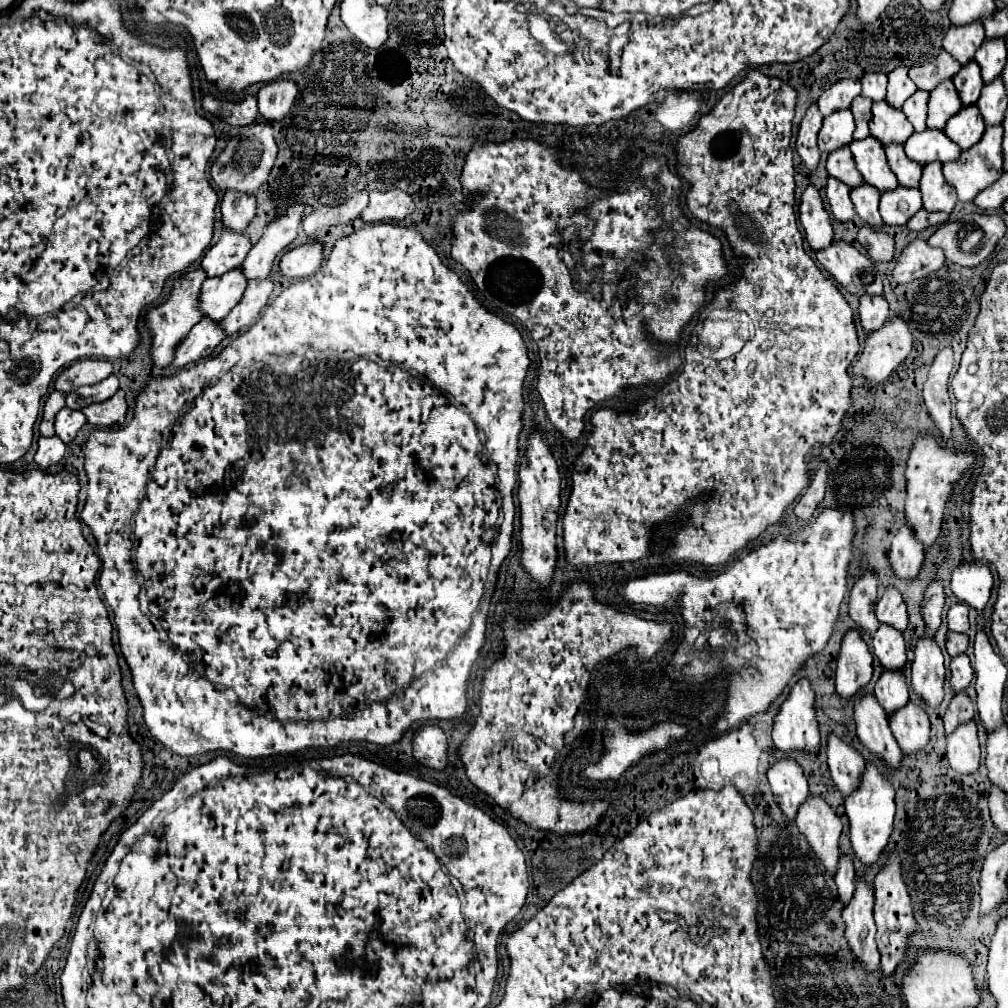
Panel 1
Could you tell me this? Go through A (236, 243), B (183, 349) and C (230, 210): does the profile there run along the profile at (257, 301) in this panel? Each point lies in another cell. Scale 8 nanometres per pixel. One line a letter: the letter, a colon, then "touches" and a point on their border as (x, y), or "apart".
A: apart
B: touches (220, 330)
C: apart

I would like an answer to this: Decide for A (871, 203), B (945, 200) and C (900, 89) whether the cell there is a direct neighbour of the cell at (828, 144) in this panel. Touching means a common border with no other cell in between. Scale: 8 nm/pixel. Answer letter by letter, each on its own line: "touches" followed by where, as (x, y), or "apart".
A: apart
B: apart
C: apart

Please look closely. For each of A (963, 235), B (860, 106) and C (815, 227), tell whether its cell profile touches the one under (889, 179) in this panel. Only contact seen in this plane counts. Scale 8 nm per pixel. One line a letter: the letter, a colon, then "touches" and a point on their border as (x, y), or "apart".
A: apart
B: touches (861, 139)
C: apart

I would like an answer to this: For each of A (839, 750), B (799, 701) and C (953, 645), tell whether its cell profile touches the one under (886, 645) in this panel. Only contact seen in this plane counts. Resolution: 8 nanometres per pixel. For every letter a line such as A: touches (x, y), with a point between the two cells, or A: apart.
A: apart
B: apart
C: apart

